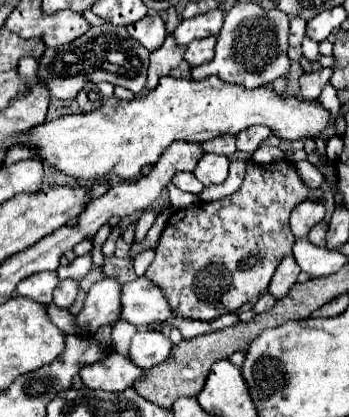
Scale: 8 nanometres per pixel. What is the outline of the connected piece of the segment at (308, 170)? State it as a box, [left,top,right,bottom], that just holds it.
[296,160,324,188]

